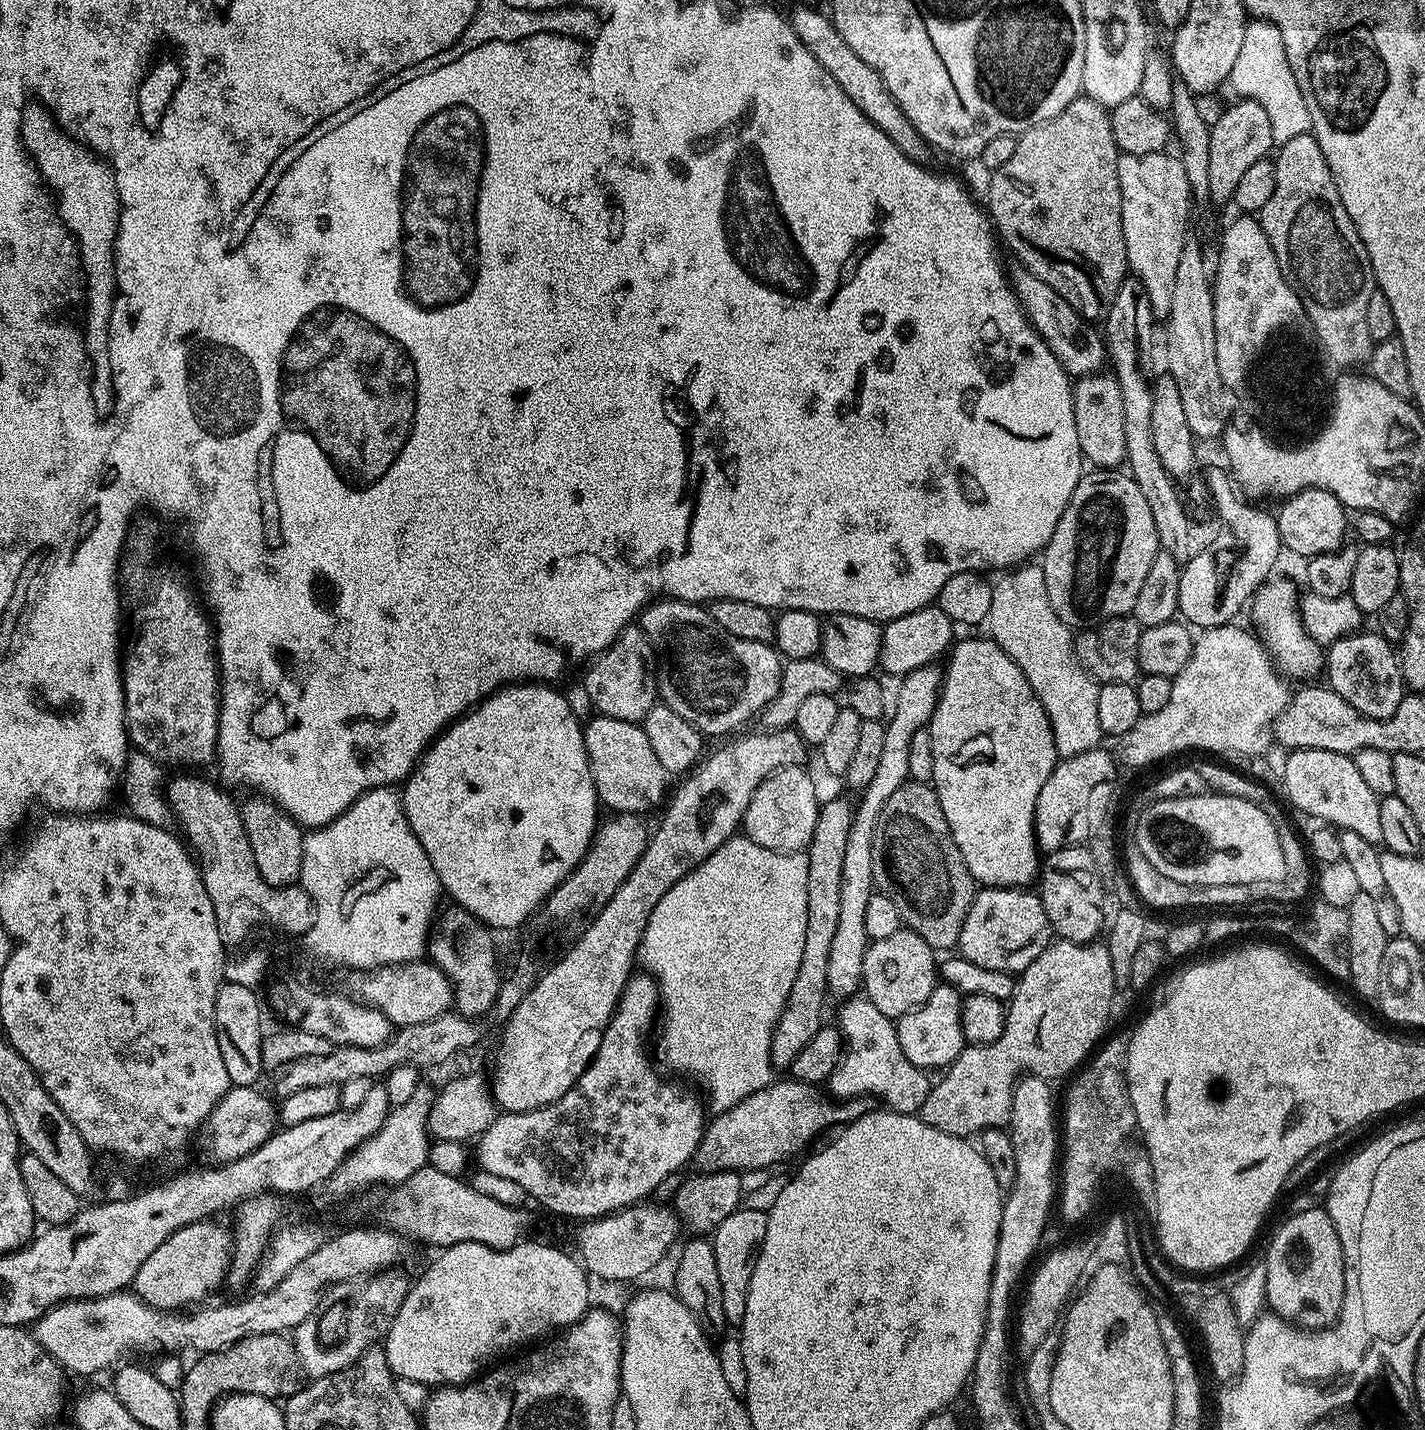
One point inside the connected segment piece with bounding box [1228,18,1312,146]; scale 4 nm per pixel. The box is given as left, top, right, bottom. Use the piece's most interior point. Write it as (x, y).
(1261, 73)

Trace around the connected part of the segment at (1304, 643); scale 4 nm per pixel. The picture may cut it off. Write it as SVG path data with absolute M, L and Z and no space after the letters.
M1271 577L1260 585L1250 602L1253 631L1277 667L1289 677L1310 676L1324 666L1324 652L1305 632L1299 613L1299 591L1288 578Z

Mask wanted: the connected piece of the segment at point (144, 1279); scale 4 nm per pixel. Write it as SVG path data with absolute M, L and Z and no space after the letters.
M209 1218L199 1220L193 1224L188 1224L185 1228L180 1228L170 1238L166 1238L162 1242L162 1246L158 1246L158 1250L154 1250L154 1254L150 1254L150 1258L146 1258L146 1262L142 1262L142 1266L138 1266L138 1274L134 1274L130 1285L131 1291L135 1292L140 1300L144 1300L152 1308L162 1308L165 1310L180 1310L191 1300L204 1300L220 1283L225 1283L226 1277L230 1272L232 1263L232 1238L233 1233L224 1224L219 1224L219 1219Z

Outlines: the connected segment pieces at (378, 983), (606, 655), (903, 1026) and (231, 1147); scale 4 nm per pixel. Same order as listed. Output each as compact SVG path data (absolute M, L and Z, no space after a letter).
M424 958L412 960L408 964L385 964L383 968L352 970L347 975L347 995L363 1001L370 1007L377 1008L394 1026L405 1028L406 1026L414 1026L418 1022L430 1022L430 1018L438 1018L444 1012L449 1011L454 1004L452 981L446 978L446 974L438 965Z
M629 626L620 631L620 636L615 642L601 652L587 665L588 673L582 676L582 681L588 694L593 709L601 716L618 718L622 722L640 724L646 718L646 714L658 702L658 689L656 687L656 661L658 657L652 643L646 638L646 634L638 626Z
M940 982L922 1006L918 1006L912 1012L907 1012L905 1016L895 1021L898 1046L902 1046L902 1054L906 1054L906 1058L910 1058L914 1066L925 1070L947 1069L958 1058L961 1050L966 1047L960 1017L961 999L958 990L954 990L949 984Z
M229 1087L227 1094L220 1099L218 1106L208 1115L208 1121L204 1124L203 1131L208 1132L208 1152L216 1162L231 1162L258 1150L262 1142L272 1137L272 1133L278 1128L278 1108L272 1105L272 1100L264 1092L259 1092L259 1087L250 1088Z

